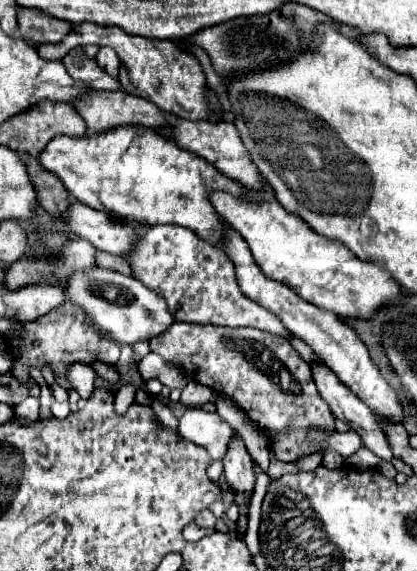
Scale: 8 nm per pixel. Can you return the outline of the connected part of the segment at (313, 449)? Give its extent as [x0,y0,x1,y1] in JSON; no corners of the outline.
[150,321,334,463]

